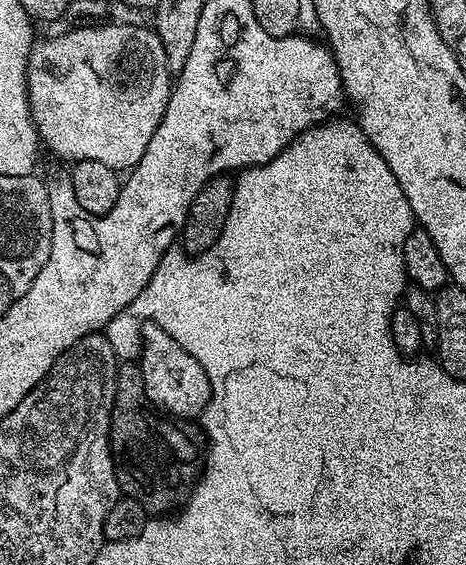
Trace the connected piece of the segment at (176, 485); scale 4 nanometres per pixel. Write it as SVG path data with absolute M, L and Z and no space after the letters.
M122 362L118 366L115 405L109 426L109 447L113 450L113 464L117 470L117 483L121 487L122 496L137 501L153 517L171 513L180 508L188 500L203 474L203 443L198 432L194 431L189 428L189 425L182 425L154 410L149 398L145 396L143 373L136 362Z

